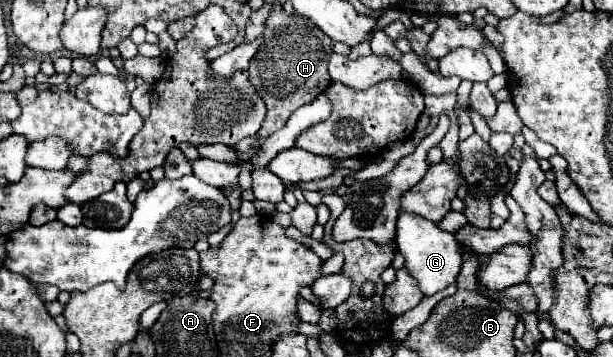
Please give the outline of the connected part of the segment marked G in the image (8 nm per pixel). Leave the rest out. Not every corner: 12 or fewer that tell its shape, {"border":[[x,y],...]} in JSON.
{"border":[[401,211],[397,251],[425,297],[461,271],[455,235]]}

